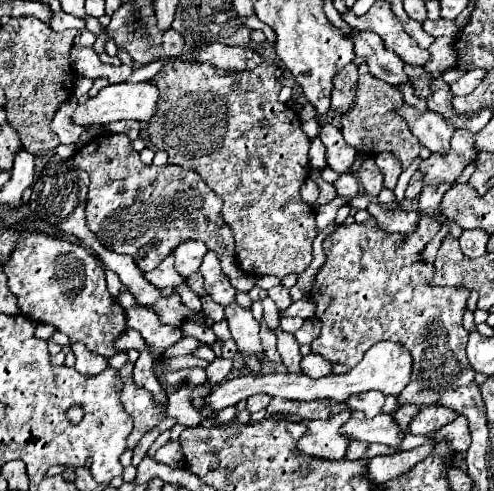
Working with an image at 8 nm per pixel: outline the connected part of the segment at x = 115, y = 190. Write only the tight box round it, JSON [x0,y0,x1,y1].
[73,134,255,292]

